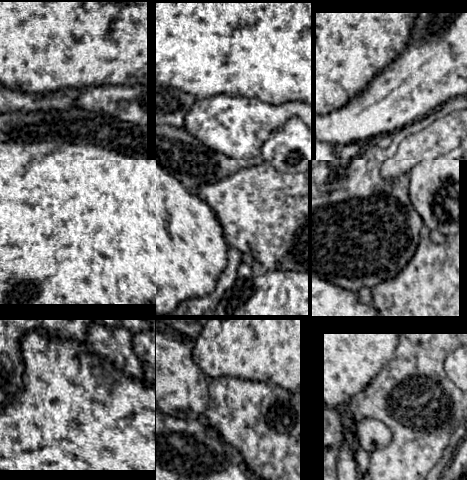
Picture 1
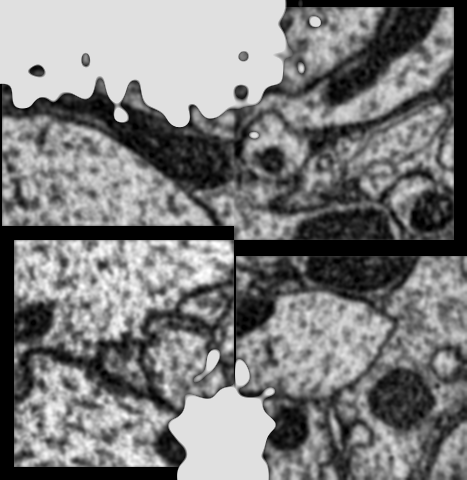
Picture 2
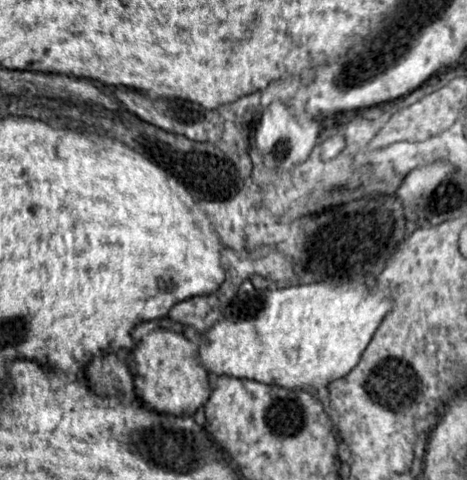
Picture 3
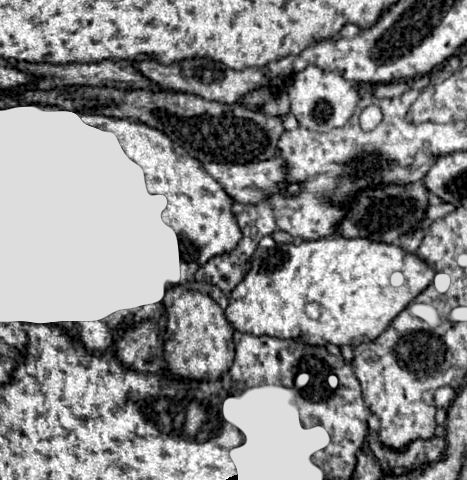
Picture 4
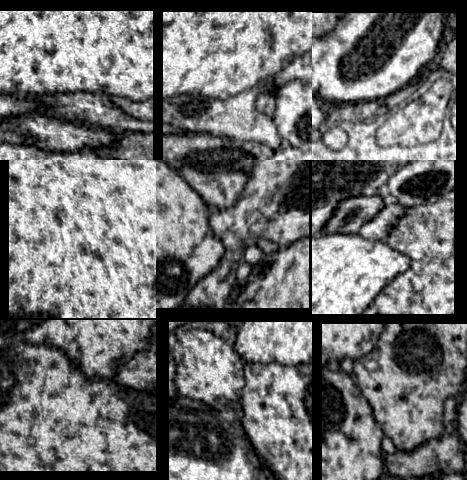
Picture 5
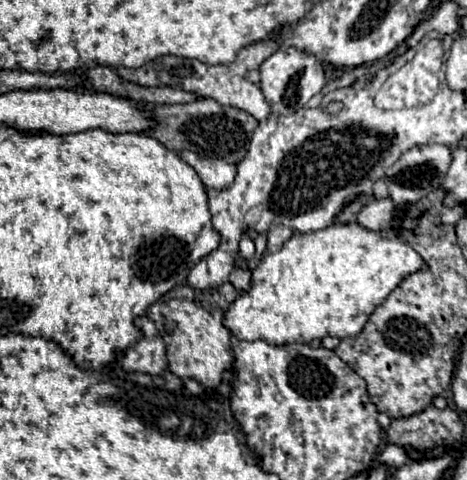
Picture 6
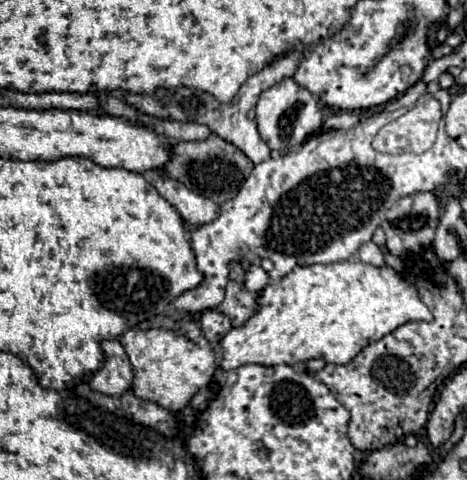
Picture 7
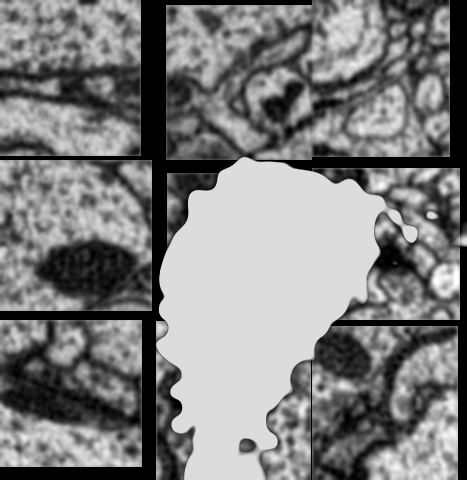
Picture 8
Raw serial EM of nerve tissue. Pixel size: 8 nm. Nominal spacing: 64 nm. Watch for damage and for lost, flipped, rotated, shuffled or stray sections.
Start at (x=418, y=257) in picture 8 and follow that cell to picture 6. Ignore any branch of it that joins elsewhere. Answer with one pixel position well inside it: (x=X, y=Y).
(x=466, y=232)

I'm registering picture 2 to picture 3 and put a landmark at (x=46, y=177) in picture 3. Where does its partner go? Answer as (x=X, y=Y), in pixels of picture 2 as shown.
(x=32, y=173)

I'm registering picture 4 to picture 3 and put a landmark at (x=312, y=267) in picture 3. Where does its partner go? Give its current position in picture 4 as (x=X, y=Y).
(x=344, y=225)

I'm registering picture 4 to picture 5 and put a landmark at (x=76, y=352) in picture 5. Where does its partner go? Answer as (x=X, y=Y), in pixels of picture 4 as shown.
(x=71, y=330)

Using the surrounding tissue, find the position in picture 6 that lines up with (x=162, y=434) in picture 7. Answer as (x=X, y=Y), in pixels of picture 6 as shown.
(x=205, y=406)

